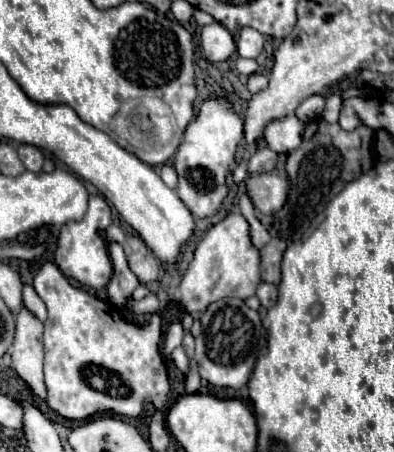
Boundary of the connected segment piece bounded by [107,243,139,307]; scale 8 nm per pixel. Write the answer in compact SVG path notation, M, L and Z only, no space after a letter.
M109 243L109 257L113 263L113 277L107 285L109 299L121 307L129 305L131 293L137 289L139 279L131 273L127 259L125 259L125 253L123 253L123 247L119 243Z

